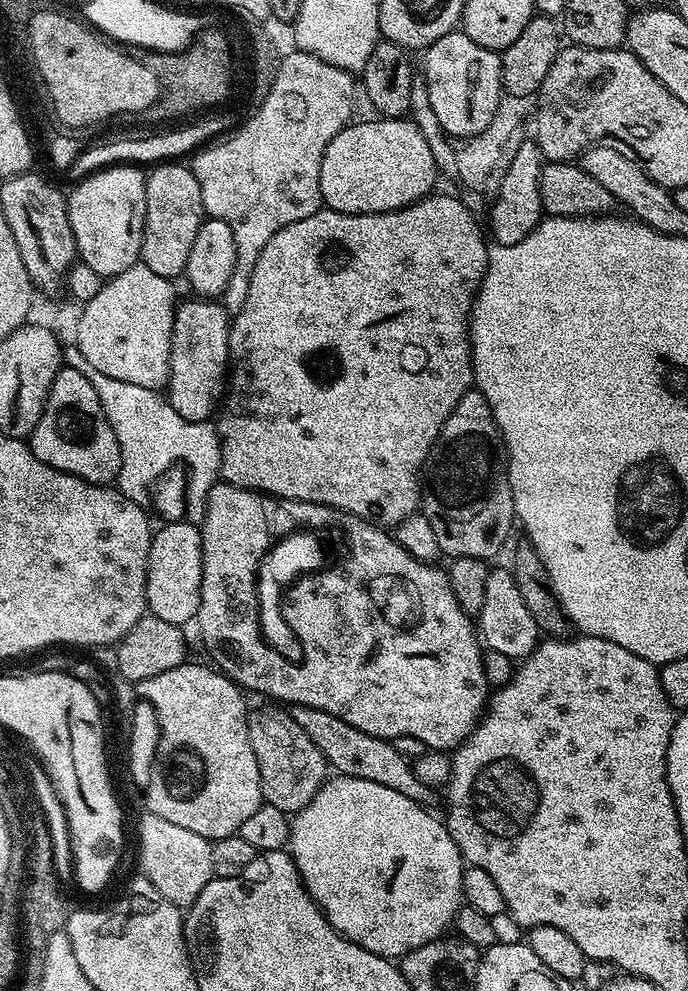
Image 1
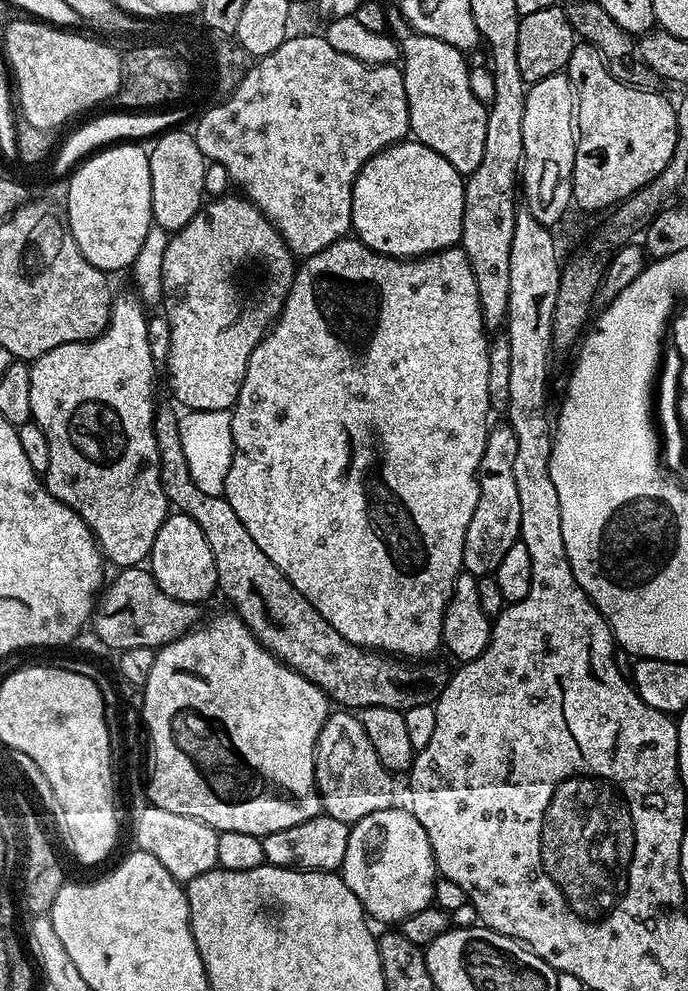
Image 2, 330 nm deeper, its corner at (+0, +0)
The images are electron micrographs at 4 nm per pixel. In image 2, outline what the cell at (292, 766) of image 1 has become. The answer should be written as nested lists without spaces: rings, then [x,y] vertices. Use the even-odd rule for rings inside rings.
[[[348,710],[333,711],[316,743],[316,785],[323,815],[351,826],[366,818],[366,814],[374,814],[374,810],[395,808],[396,780],[392,771],[378,762],[378,754],[374,754],[374,746],[366,738],[359,715]]]

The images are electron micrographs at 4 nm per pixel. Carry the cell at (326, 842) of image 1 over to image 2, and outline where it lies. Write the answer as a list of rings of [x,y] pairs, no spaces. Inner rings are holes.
[[[407,807],[374,810],[374,814],[366,814],[366,818],[351,825],[348,833],[350,842],[346,844],[342,875],[346,886],[354,890],[358,902],[362,902],[365,913],[373,921],[381,920],[384,926],[396,926],[410,918],[410,914],[418,914],[418,910],[426,910],[433,903],[432,895],[438,873],[434,854],[430,850],[430,838],[426,838],[422,822],[418,822],[418,818],[414,818],[414,814]]]

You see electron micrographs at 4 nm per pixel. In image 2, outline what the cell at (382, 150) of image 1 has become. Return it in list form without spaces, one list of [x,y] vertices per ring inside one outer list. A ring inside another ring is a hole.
[[[415,138],[383,148],[356,175],[352,191],[352,232],[375,252],[411,260],[459,245],[464,217],[465,177],[442,154]]]

